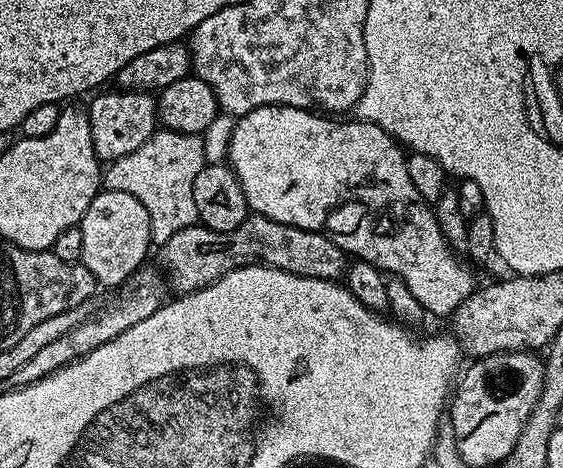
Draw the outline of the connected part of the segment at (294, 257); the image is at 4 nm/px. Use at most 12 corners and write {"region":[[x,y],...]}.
{"region":[[249,214],[237,230],[177,230],[158,249],[170,291],[261,264],[338,281],[321,232]]}

